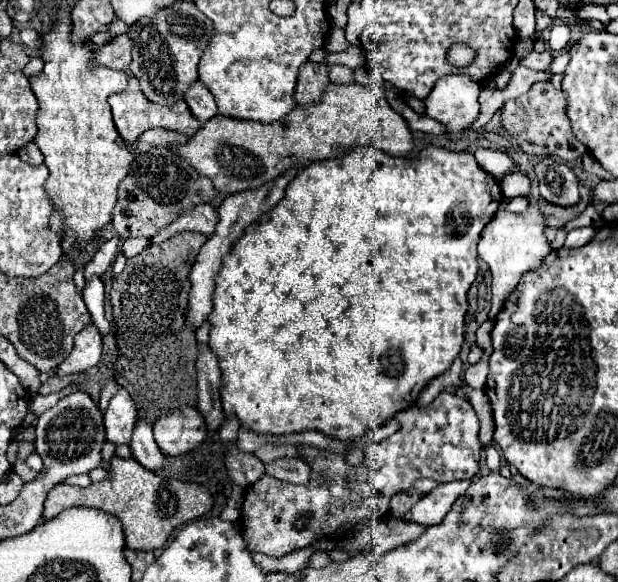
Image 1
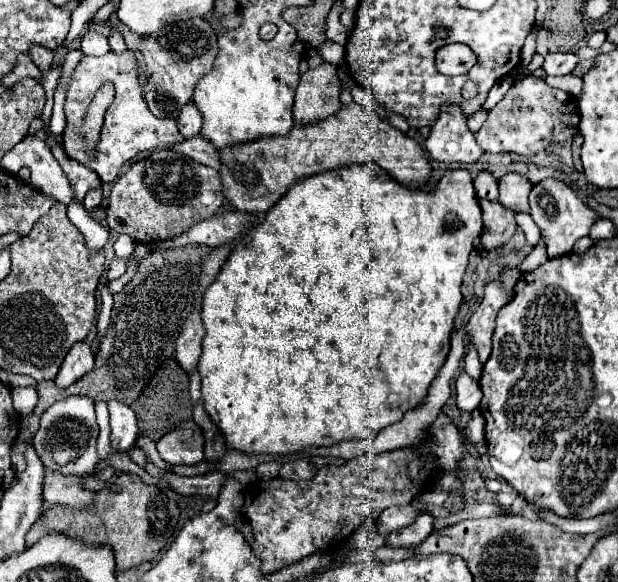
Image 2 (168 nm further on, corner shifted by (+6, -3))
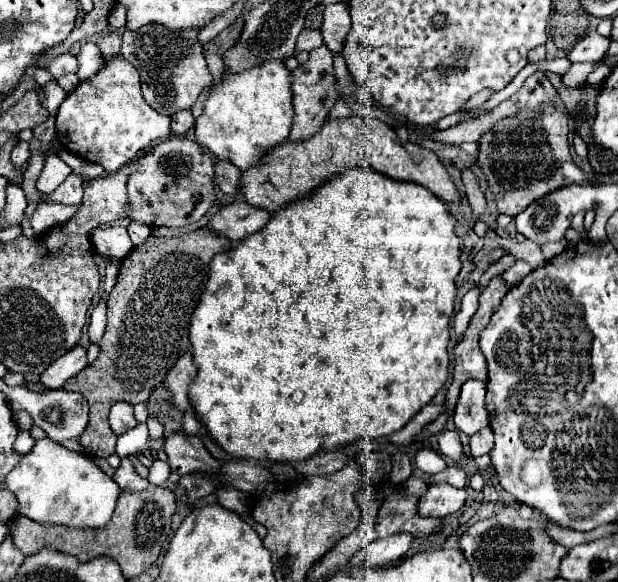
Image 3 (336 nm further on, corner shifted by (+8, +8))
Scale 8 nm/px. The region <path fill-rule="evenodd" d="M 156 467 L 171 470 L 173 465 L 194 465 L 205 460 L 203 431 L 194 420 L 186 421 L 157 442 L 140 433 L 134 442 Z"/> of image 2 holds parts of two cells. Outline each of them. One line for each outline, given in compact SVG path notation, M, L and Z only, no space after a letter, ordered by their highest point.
M194 420L186 421L156 442L161 459L172 465L194 465L205 460L203 431Z
M140 433L139 437L136 438L136 441L134 443L135 446L137 446L145 452L147 459L150 459L150 461L152 461L152 463L154 463L156 467L171 470L173 465L161 459L162 457L160 457L157 449L155 449L155 441L152 441L150 438Z

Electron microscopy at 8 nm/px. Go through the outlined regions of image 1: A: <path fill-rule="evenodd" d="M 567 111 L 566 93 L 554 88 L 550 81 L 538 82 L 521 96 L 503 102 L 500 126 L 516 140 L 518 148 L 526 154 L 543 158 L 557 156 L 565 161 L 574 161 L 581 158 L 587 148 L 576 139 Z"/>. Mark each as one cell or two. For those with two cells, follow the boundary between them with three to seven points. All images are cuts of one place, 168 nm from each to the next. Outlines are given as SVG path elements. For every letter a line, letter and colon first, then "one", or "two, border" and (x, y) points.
A: one

